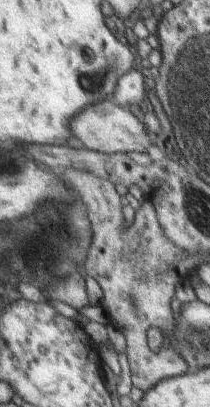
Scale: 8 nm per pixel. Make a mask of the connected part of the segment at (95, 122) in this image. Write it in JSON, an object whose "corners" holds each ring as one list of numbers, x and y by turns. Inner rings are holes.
{"corners":[[104,100,98,102,88,109,84,109,78,117,72,119,70,131,80,143,89,150,102,152,105,154,115,154,118,152,130,153,130,151,146,152,146,149,152,145,152,142,146,134,146,128,143,123,130,113,126,107,122,107,114,101]]}

